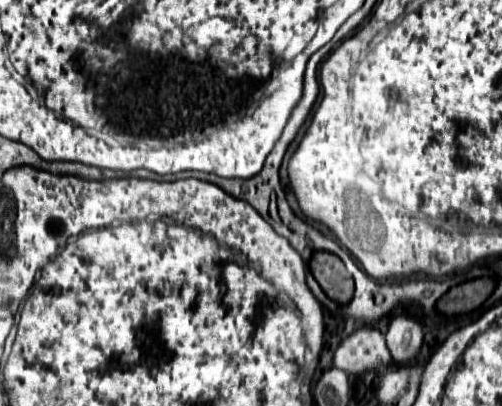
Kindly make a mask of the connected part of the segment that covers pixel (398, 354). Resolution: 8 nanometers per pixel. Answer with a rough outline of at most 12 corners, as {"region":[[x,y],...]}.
{"region":[[397,314],[385,340],[393,362],[407,366],[421,350],[415,318]]}

